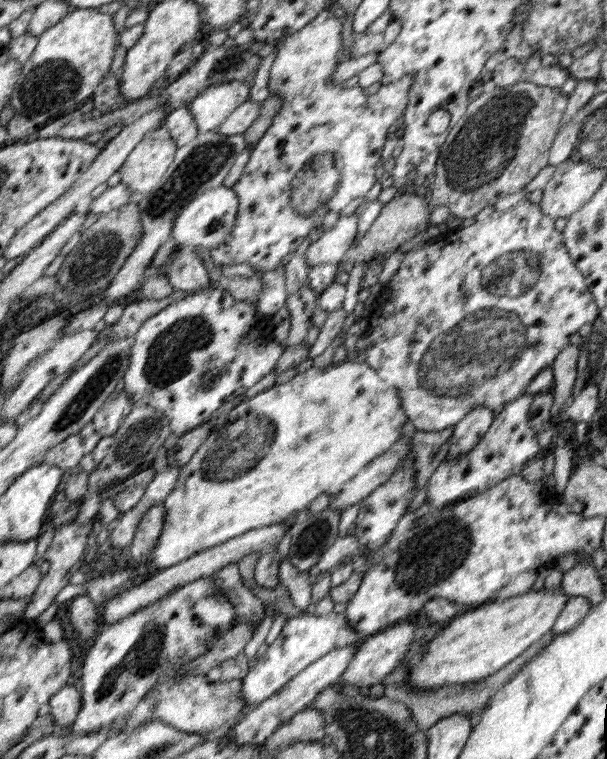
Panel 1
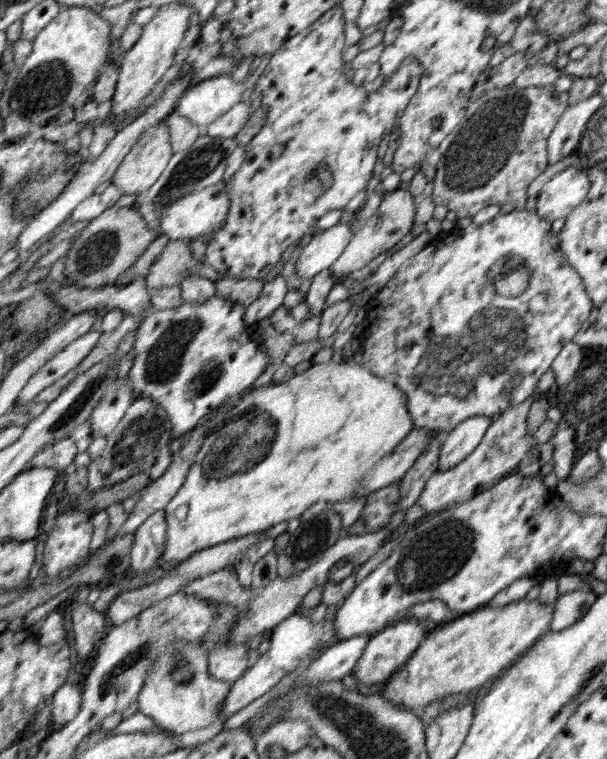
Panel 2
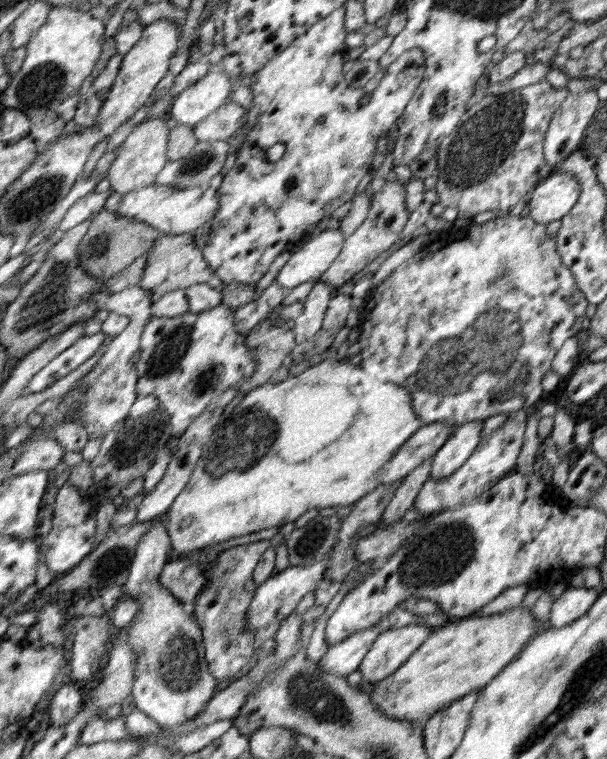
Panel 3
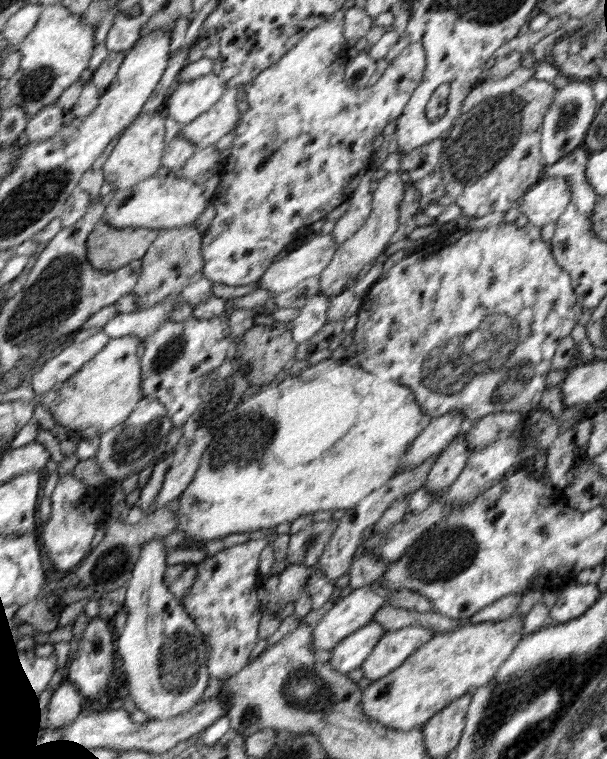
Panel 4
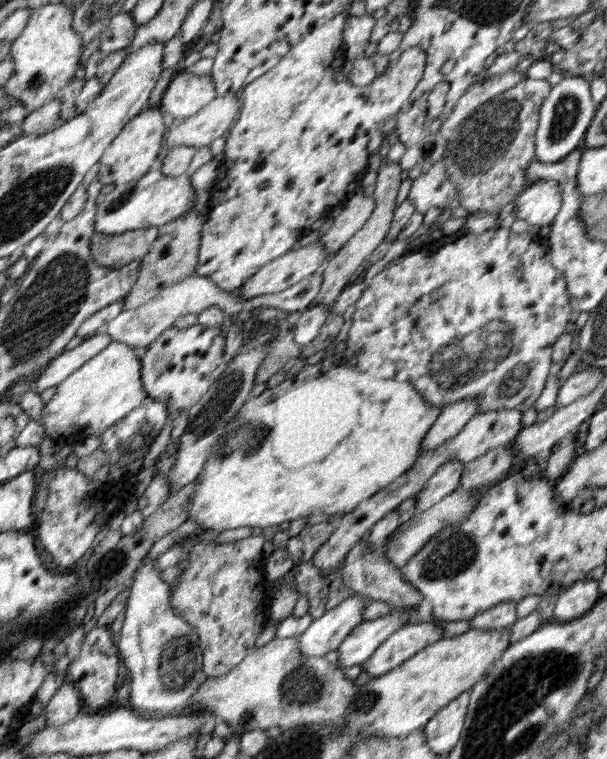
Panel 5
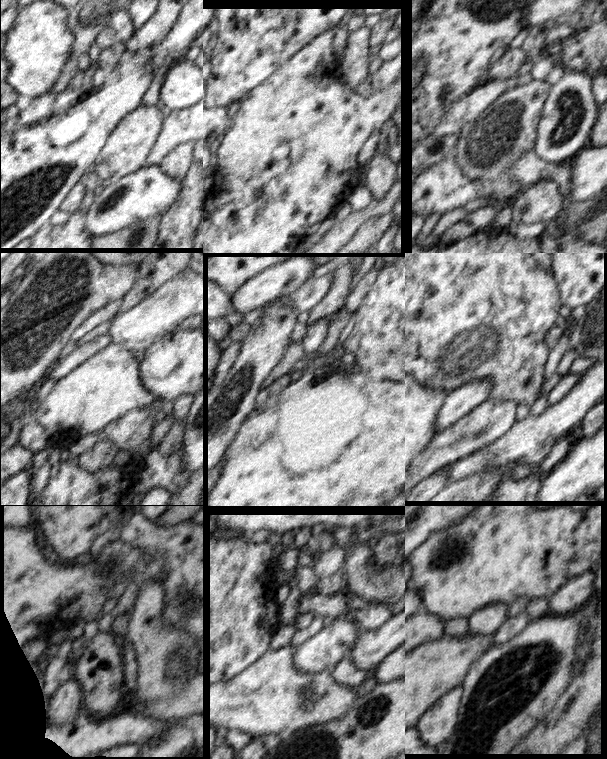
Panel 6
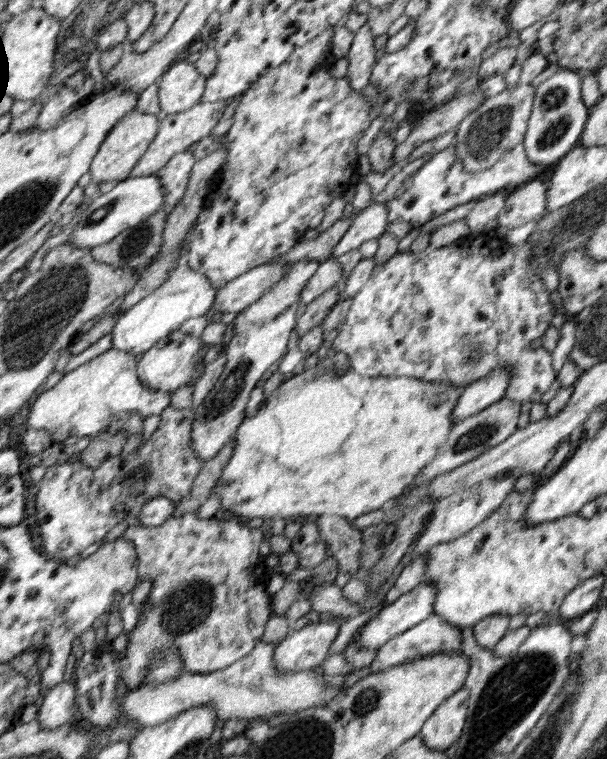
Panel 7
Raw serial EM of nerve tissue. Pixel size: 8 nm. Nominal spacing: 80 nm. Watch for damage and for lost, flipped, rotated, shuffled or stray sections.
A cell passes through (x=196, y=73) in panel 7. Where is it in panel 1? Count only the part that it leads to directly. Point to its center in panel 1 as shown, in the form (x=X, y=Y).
(x=213, y=105)

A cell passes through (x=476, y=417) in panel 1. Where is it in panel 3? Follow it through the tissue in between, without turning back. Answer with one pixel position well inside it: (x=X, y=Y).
(x=464, y=441)

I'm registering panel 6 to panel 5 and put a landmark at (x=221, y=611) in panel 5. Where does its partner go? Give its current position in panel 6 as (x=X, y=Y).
(x=228, y=620)

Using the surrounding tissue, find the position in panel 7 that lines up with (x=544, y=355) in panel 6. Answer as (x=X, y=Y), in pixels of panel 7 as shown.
(x=547, y=361)

